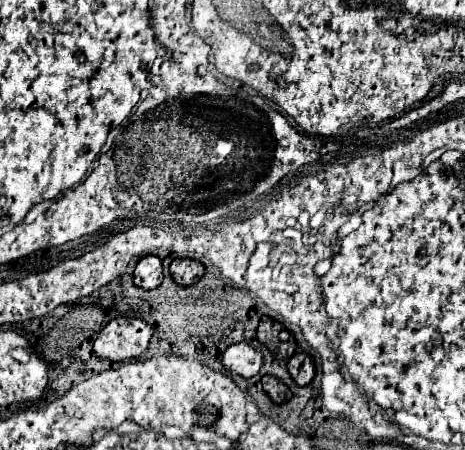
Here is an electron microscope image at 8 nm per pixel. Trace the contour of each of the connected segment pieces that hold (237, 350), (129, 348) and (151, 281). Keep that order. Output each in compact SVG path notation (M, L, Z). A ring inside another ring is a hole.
M236 343L224 351L222 365L234 371L236 375L242 375L248 379L260 371L262 357L248 343Z
M118 317L112 319L96 337L94 351L110 361L126 361L140 357L152 337L152 327L142 319Z
M146 255L134 269L134 285L142 289L156 289L162 283L162 263L156 255Z

